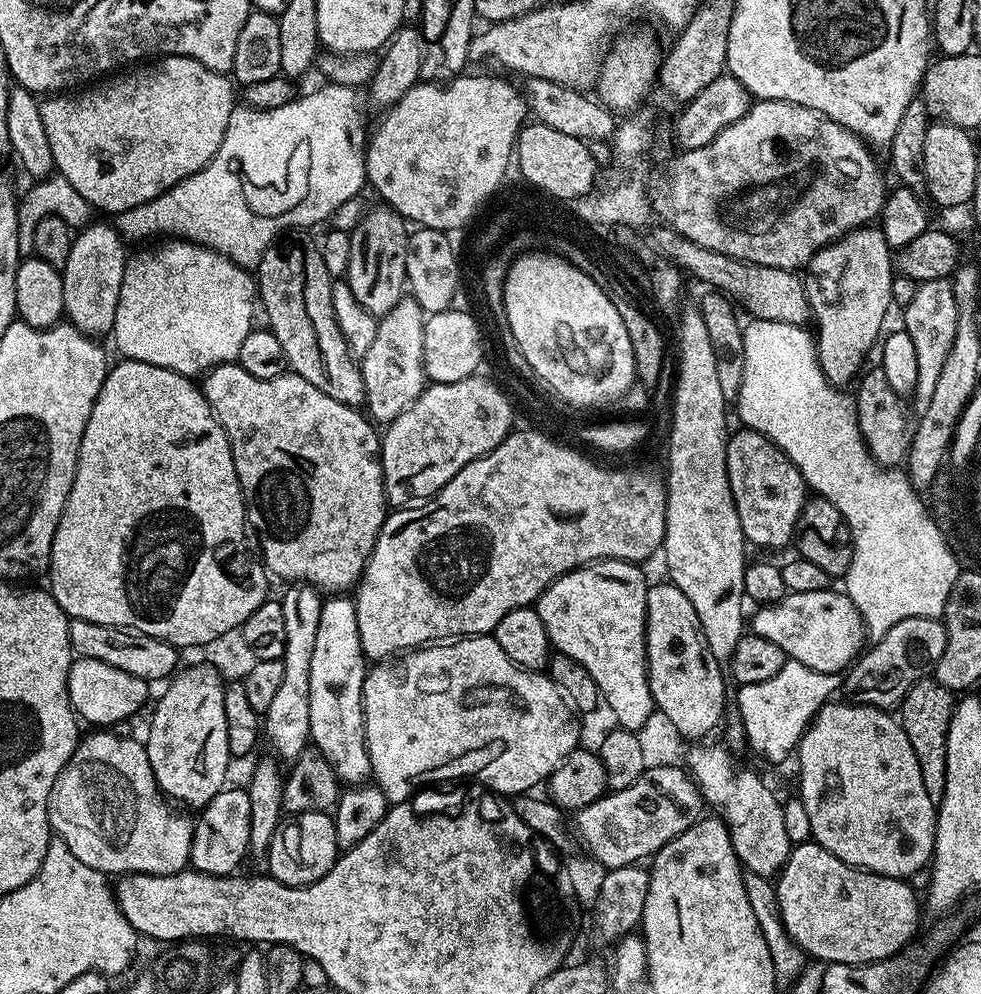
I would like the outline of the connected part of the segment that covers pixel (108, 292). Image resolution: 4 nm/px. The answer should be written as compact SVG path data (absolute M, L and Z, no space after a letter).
M89 223L84 226L81 232L77 231L75 233L70 258L66 258L66 266L62 270L64 277L64 316L67 323L73 324L79 332L91 338L107 337L112 331L114 314L118 310L118 294L122 286L126 263L126 255L124 256L126 244L120 233L109 223L108 225L96 223Z

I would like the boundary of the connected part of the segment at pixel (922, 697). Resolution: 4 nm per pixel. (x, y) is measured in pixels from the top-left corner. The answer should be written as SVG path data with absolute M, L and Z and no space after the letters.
M925 678L905 694L898 708L898 719L904 726L906 738L910 738L910 746L914 746L914 758L918 758L918 770L922 770L922 783L933 802L942 799L946 790L946 738L953 707L953 693L932 678Z

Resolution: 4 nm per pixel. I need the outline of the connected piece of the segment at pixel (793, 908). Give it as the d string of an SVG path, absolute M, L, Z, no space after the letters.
M809 842L793 847L787 863L778 874L774 887L776 889L776 903L780 910L780 917L784 922L784 928L809 957L817 956L818 959L824 960L823 962L828 964L875 964L878 960L890 960L893 956L903 953L913 943L913 941L911 942L912 935L915 934L916 927L920 924L920 904L916 901L915 890L908 884L911 883L907 879L898 876L879 876L877 872L865 872L859 868L852 868L834 854L830 854L821 844Z

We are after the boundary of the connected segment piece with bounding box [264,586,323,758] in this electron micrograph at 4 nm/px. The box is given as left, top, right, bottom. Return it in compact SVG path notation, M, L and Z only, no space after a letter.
M294 586L287 587L288 589L284 596L281 597L281 604L283 606L283 617L286 618L286 650L283 654L283 683L281 685L281 688L278 689L276 697L273 699L272 702L270 702L270 710L268 710L264 714L264 732L265 735L268 736L271 740L271 742L286 756L289 756L289 758L294 758L298 756L301 752L304 751L304 749L307 747L308 741L309 741L309 682L310 682L310 661L311 661L311 655L314 652L314 638L317 637L317 630L318 630L318 622L321 620L321 606L323 604L321 595L312 587L310 586L302 586L299 591L297 591L294 588Z

